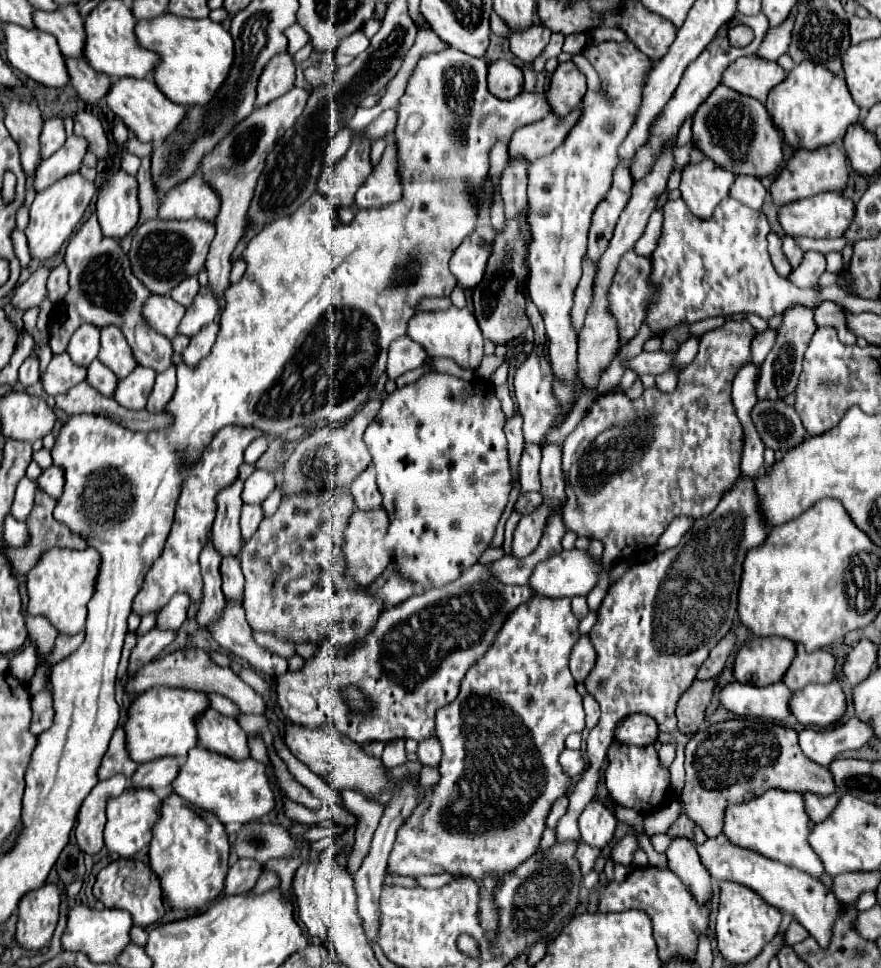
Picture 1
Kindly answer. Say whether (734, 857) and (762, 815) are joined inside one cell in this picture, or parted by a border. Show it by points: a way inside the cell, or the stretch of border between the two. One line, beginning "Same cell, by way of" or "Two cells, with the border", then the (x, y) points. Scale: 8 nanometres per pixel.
Two cells, with the border (722, 833), (731, 843), (734, 843), (734, 846), (753, 850), (755, 853), (761, 854), (770, 860), (794, 867)

